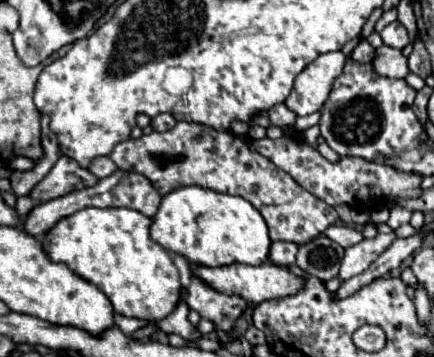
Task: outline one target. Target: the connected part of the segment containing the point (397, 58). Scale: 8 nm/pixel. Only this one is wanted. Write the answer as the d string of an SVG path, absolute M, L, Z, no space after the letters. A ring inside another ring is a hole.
M382 45L376 49L372 67L378 75L392 77L392 79L404 79L410 73L408 71L408 59L398 49L392 49L388 45Z

